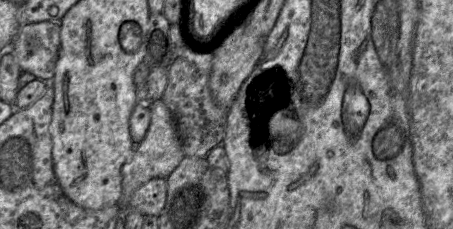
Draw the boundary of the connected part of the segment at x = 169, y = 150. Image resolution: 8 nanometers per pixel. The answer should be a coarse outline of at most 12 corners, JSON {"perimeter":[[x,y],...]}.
{"perimeter":[[162,99],[122,167],[120,208],[143,184],[167,178],[185,157]]}

